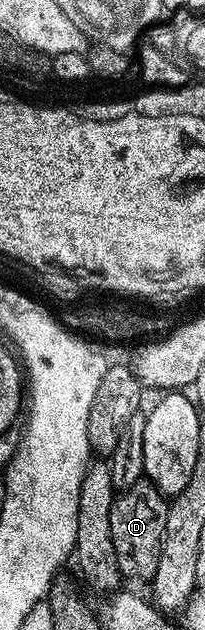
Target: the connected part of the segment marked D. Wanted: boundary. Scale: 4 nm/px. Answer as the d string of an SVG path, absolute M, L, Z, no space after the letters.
M137 484L131 490L123 491L115 499L110 508L110 536L113 538L121 579L151 583L154 572L158 572L160 541L164 535L167 515L168 506L165 499L150 484Z

